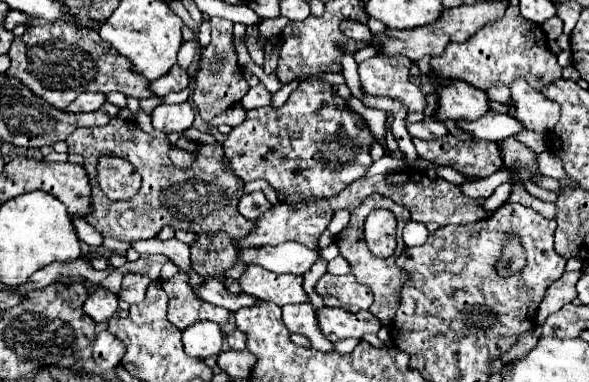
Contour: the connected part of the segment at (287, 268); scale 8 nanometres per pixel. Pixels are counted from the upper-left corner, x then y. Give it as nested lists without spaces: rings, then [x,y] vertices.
[[[285,242],[279,246],[245,250],[241,252],[239,258],[247,266],[259,264],[275,274],[299,274],[299,276],[309,272],[311,266],[315,264],[315,252],[299,242]]]

